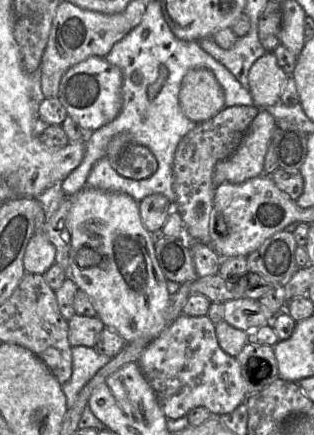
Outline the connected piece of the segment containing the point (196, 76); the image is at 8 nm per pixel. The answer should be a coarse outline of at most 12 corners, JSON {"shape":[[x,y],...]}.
{"shape":[[194,68],[182,79],[179,104],[199,123],[225,107],[211,70]]}

